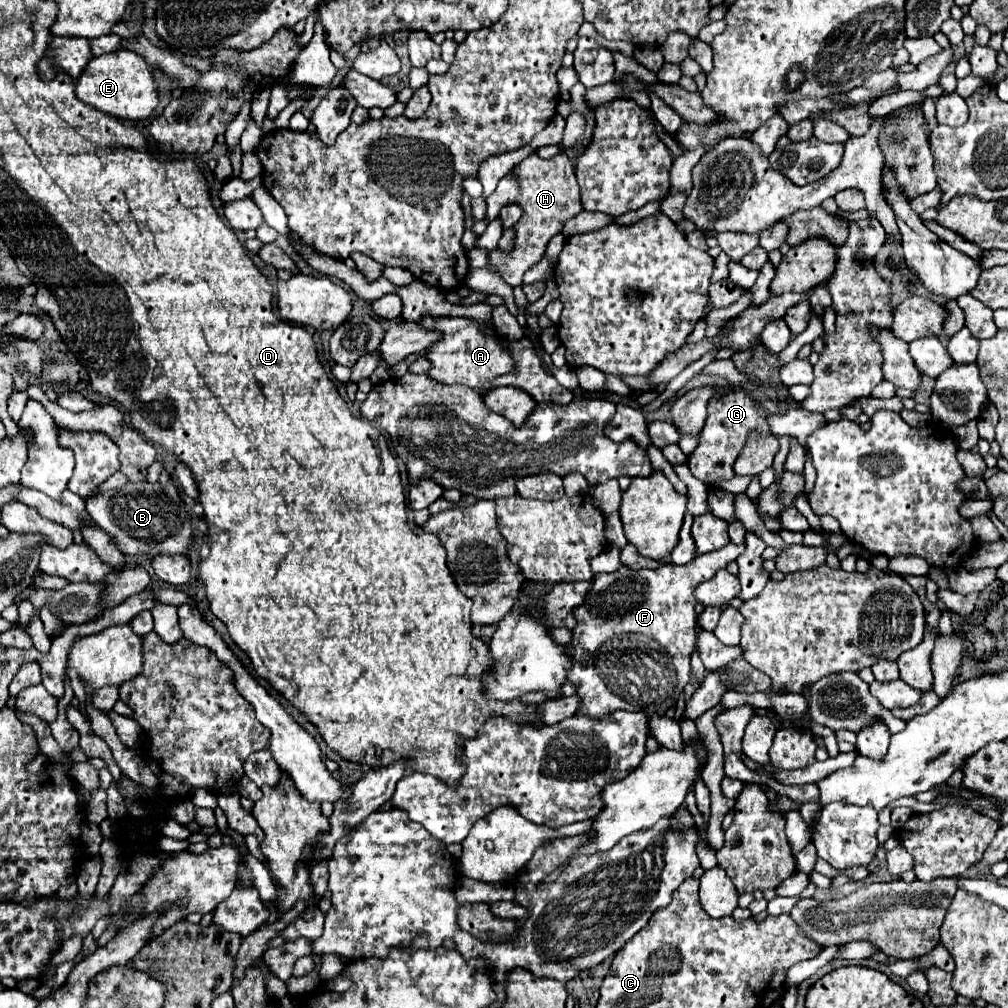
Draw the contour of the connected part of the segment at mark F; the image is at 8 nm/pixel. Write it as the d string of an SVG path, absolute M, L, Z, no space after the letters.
M728 544L724 550L700 554L684 566L668 564L656 570L632 570L622 564L616 572L594 574L586 600L574 608L576 628L572 630L572 640L564 646L572 660L566 680L576 686L576 694L580 696L576 714L590 718L604 718L616 710L644 712L648 718L666 714L666 710L678 702L682 688L690 680L690 654L696 644L694 608L698 604L694 590L700 582L710 580L718 570L726 568L728 562L736 560L744 548L744 544Z

